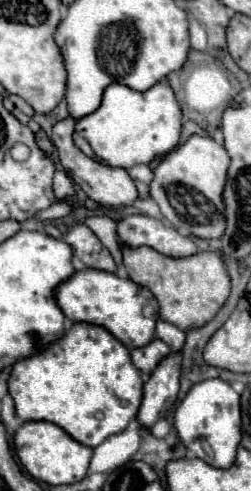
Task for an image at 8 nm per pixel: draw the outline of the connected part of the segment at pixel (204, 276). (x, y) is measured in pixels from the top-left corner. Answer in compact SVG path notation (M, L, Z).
M120 244L120 250L122 250L122 260L124 260L124 266L126 266L128 278L134 280L134 282L140 284L140 286L146 286L146 288L154 294L154 298L158 300L158 306L160 306L160 320L170 322L170 324L178 326L180 330L188 330L188 328L196 328L196 326L204 326L208 320L214 318L214 314L220 310L220 306L226 302L226 298L228 298L228 294L230 294L230 278L228 278L228 274L226 274L224 262L222 262L222 258L220 258L218 254L212 254L212 252L198 252L198 254L188 256L188 258L170 258L170 256L162 256L160 252L154 252L152 248L146 248L146 246L142 246L142 248L122 248L122 244Z

